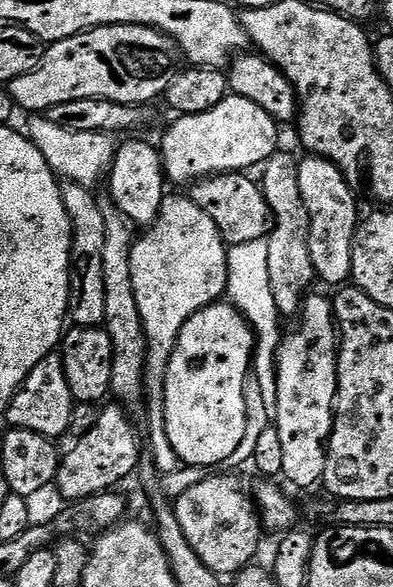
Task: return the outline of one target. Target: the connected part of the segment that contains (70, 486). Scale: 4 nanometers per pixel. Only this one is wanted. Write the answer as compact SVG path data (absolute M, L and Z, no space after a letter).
M116 402L101 407L94 430L79 437L75 441L76 445L69 452L63 453L54 488L65 496L65 501L85 500L88 496L115 489L115 484L122 483L131 472L133 475L137 471L142 455L140 436L136 433L131 418L123 411L127 412Z

